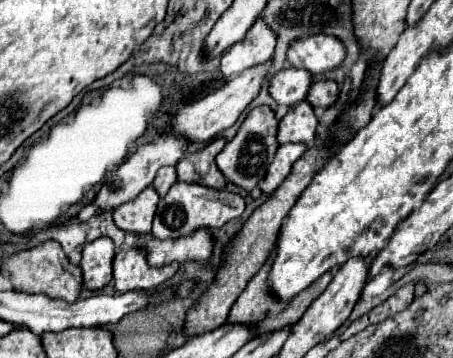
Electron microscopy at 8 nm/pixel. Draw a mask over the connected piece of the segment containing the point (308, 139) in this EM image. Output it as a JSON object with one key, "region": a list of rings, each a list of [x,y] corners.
{"region":[[[306,100],[298,102],[296,106],[290,106],[288,114],[280,120],[278,142],[280,144],[302,142],[306,146],[312,146],[312,142],[316,140],[316,126],[318,120],[314,116],[312,106]]]}

